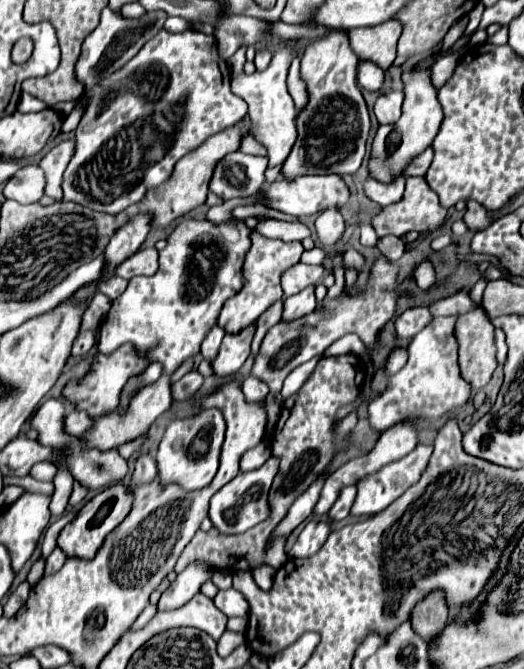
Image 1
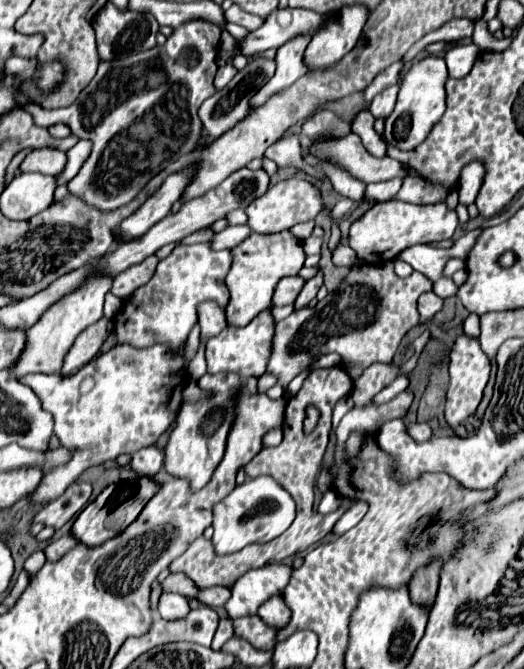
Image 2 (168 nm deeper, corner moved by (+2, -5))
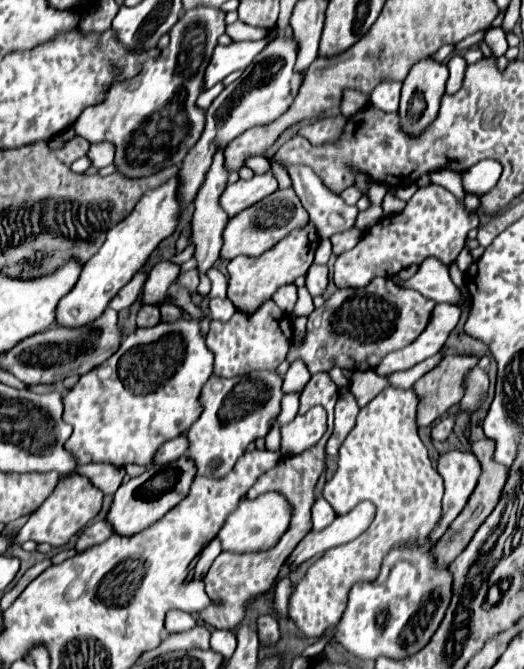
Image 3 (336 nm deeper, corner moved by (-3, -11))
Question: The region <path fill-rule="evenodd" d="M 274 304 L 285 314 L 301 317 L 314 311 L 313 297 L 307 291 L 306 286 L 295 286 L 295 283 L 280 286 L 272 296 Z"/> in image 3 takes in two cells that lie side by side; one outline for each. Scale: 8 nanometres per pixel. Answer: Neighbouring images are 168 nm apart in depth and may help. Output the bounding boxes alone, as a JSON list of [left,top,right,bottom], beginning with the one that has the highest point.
[[272,283,298,315],[293,286,315,317]]

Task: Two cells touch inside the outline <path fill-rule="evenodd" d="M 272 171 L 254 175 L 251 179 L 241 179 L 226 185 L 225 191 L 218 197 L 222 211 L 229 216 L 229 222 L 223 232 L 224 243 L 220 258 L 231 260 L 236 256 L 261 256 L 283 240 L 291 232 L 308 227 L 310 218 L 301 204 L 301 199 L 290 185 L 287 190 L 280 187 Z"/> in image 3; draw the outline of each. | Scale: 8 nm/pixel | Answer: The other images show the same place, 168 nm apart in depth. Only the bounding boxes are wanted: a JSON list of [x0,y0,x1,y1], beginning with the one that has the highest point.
[[218,171,280,218],[220,185,310,260]]

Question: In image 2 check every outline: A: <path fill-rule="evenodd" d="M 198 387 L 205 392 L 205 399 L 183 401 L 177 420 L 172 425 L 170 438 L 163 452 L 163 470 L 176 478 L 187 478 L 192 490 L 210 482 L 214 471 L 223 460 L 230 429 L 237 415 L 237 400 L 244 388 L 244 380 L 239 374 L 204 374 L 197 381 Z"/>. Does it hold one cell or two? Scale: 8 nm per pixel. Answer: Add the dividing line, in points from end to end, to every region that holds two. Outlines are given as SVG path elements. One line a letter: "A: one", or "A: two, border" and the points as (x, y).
A: one

